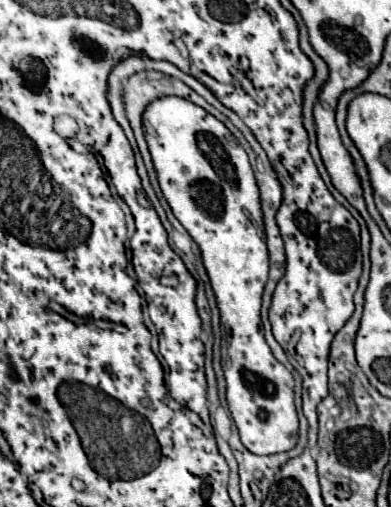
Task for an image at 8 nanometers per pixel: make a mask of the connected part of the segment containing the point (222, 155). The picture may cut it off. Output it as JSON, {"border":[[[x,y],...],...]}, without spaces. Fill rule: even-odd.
{"border":[[[162,97],[162,101],[154,101],[154,105],[146,109],[142,123],[144,123],[144,135],[152,153],[152,161],[158,173],[162,193],[168,205],[172,207],[176,219],[198,243],[202,251],[202,263],[208,271],[212,289],[216,293],[216,301],[220,309],[220,325],[222,325],[222,369],[228,383],[226,399],[228,399],[232,419],[238,427],[240,441],[254,455],[272,455],[272,453],[290,451],[298,443],[294,377],[282,363],[274,359],[262,335],[260,305],[262,305],[262,291],[268,281],[268,249],[266,249],[266,239],[260,233],[260,227],[264,227],[260,191],[258,191],[248,155],[238,145],[234,135],[224,127],[224,123],[220,123],[216,117],[206,113],[202,107],[190,105],[190,101],[182,101],[180,97]],[[200,181],[218,185],[222,191],[222,197],[216,197],[216,199],[212,197],[212,203],[200,203],[198,197],[192,197],[194,195],[192,187]]]}

